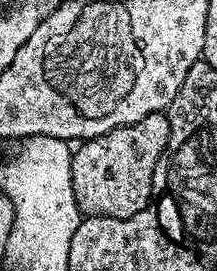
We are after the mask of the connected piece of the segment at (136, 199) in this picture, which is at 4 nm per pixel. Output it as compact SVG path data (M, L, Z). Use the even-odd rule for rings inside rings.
M166 112L145 115L145 119L123 127L123 131L127 131L127 137L125 137L125 153L121 151L121 155L125 155L125 163L121 163L121 167L125 167L125 171L123 171L125 175L93 175L93 185L89 185L93 189L73 189L75 202L83 217L129 219L133 215L137 215L137 211L141 211L151 202L153 171L157 167L157 163L169 143L169 119L167 118Z

